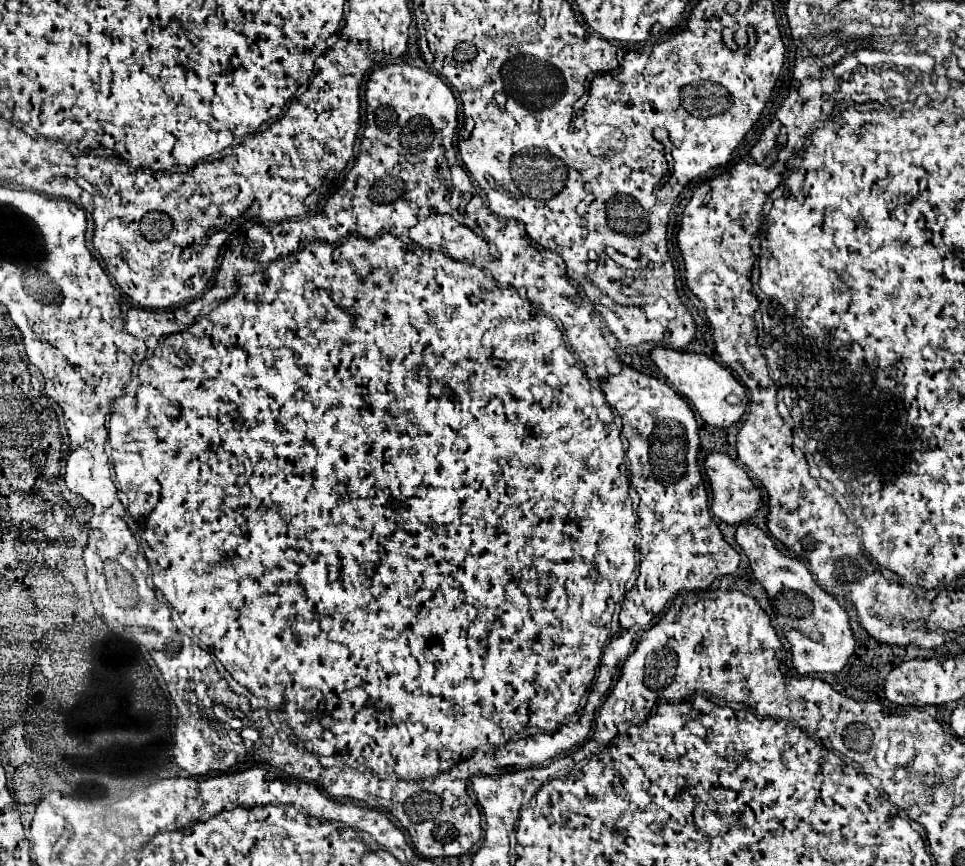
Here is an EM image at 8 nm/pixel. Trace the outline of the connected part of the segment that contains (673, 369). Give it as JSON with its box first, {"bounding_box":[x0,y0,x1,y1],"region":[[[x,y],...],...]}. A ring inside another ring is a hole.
{"bounding_box":[649,346,747,428],"region":[[[657,346],[651,350],[649,358],[661,370],[661,374],[665,374],[665,378],[671,382],[677,394],[687,398],[695,406],[695,410],[707,424],[717,428],[729,428],[743,416],[747,408],[747,396],[745,396],[743,384],[737,382],[733,374],[725,366],[715,362],[711,356]]]}

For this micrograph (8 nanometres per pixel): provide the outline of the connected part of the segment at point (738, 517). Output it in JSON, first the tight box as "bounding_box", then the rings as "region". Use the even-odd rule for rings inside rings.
{"bounding_box":[703,452,761,524],"region":[[[709,452],[703,460],[703,470],[705,470],[705,476],[707,476],[711,492],[713,492],[711,510],[723,522],[727,522],[727,524],[747,522],[761,508],[761,492],[753,486],[747,472],[735,460],[731,460],[727,454]]]}

